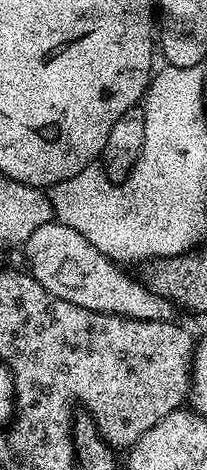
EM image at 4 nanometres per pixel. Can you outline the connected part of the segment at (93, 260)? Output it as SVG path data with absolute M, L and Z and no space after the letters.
M59 222L38 227L22 245L30 275L50 294L74 302L86 310L105 312L111 316L125 316L131 320L172 320L172 301L151 292L145 283L127 276L117 261L111 260L98 246L90 246L78 230Z

